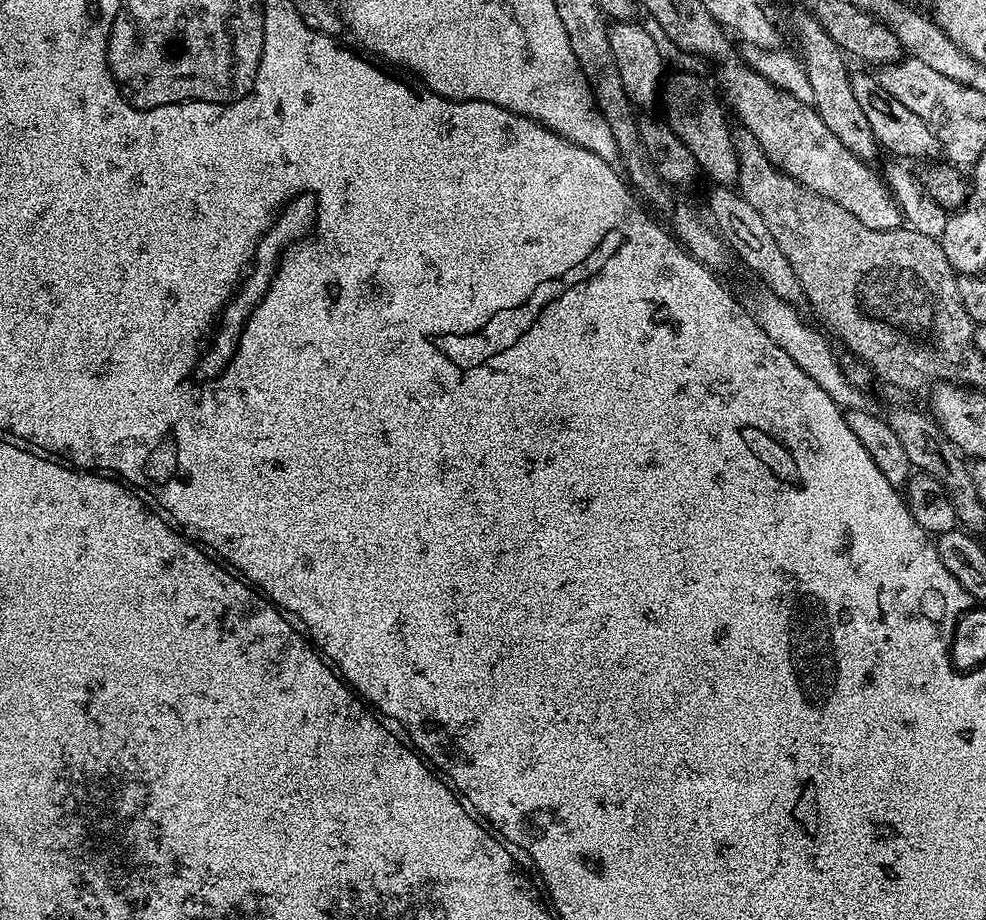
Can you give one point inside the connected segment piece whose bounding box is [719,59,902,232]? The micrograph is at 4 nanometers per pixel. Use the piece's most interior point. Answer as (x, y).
(791, 133)

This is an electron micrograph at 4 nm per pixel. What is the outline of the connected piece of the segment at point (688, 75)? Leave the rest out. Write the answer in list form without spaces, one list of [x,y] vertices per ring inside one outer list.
[[[676,72],[672,77],[670,76],[662,84],[662,103],[664,102],[665,112],[663,115],[666,117],[668,127],[674,130],[674,134],[678,134],[678,138],[682,138],[686,150],[690,150],[690,154],[694,154],[699,171],[703,175],[705,172],[712,179],[711,183],[713,185],[735,185],[740,179],[740,163],[738,162],[738,154],[736,153],[736,141],[733,131],[728,130],[728,122],[724,118],[724,112],[726,116],[726,108],[722,103],[721,97],[717,95],[714,88],[714,93],[712,93],[711,86],[702,77],[695,76],[692,72]]]

